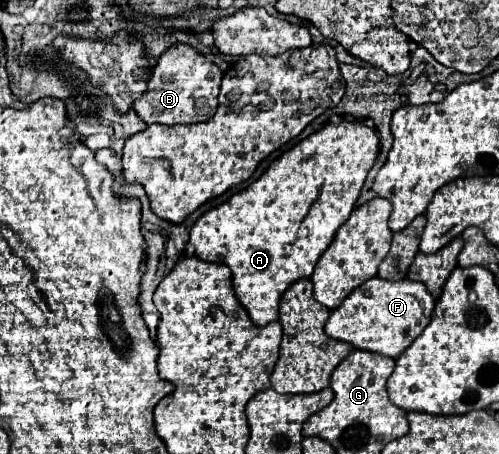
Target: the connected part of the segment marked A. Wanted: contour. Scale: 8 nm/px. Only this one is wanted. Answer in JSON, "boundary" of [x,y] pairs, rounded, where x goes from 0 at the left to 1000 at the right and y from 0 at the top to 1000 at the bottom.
{"boundary":[[[653,275],[549,350],[501,412],[389,491],[381,535],[393,562],[461,588],[473,659],[513,716],[553,707],[565,645],[589,619],[625,606],[673,504],[705,469],[754,346],[758,297],[737,275]]]}

